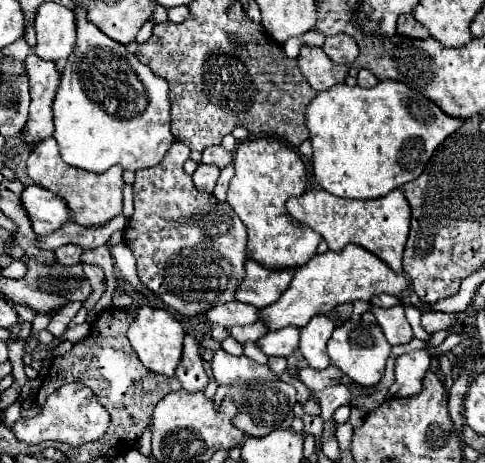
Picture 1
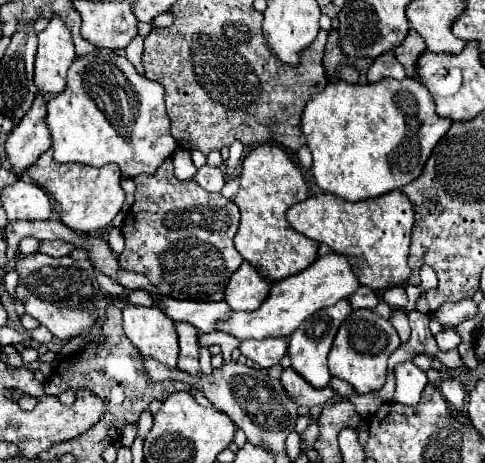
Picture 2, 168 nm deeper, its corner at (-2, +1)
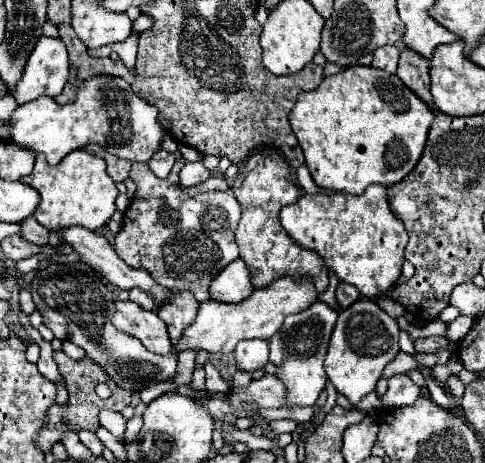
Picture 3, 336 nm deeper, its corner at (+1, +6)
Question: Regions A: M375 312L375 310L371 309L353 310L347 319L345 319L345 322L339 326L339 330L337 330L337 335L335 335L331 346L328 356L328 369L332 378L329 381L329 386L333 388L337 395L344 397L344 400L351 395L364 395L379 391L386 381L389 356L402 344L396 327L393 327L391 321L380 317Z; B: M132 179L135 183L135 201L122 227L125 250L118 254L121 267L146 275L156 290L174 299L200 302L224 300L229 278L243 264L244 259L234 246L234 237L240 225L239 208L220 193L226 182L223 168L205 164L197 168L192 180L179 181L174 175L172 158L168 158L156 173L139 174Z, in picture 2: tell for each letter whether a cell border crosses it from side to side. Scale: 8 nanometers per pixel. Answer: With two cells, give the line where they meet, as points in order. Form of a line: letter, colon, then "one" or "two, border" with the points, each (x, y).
A: two, border (332, 377), (338, 376), (342, 378), (357, 393)
B: two, border (191, 180), (197, 182), (209, 192), (219, 192)

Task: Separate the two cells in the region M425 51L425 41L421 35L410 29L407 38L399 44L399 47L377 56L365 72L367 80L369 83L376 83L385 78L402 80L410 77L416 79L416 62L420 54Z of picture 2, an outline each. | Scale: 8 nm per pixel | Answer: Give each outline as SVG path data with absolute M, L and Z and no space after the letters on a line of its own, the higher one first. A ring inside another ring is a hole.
M410 29L407 38L394 50L395 58L405 68L406 77L417 78L416 62L418 62L420 54L425 51L425 41L421 38L421 35Z
M394 50L386 51L386 53L377 56L365 73L369 83L376 83L376 81L381 81L381 79L385 78L398 80L406 78L405 68L395 58Z

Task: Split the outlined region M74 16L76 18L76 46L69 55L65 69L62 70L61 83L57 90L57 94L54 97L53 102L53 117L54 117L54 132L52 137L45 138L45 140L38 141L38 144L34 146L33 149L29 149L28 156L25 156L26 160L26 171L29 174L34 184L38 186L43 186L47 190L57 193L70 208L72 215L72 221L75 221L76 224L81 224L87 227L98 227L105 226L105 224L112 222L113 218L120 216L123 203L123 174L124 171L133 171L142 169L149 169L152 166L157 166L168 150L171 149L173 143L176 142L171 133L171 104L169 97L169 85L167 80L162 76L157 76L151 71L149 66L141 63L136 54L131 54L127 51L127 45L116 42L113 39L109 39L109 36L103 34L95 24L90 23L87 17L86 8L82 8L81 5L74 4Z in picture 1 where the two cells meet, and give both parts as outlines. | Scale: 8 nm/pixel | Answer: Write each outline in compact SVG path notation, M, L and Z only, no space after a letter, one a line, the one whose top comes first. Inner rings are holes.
M74 4L74 16L76 18L76 46L69 55L65 69L62 70L61 83L57 90L57 94L54 97L53 102L53 117L54 117L54 132L52 137L57 141L58 148L60 148L61 159L69 166L74 166L74 168L80 168L81 170L88 170L89 172L102 174L109 170L113 165L119 165L123 167L124 171L133 171L142 169L149 169L152 166L157 166L168 150L171 149L173 143L176 142L171 133L171 104L169 97L169 85L167 80L162 76L157 76L151 71L149 66L141 63L136 54L131 54L127 51L127 45L116 42L113 39L109 39L109 36L103 34L95 24L90 23L87 17L86 8L82 8L81 5Z
M45 138L38 141L33 149L25 156L26 171L34 184L57 193L70 208L72 221L87 227L105 226L113 218L120 216L123 203L123 174L122 166L113 165L102 174L89 172L69 166L61 159L60 148L55 138Z

